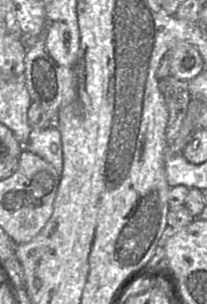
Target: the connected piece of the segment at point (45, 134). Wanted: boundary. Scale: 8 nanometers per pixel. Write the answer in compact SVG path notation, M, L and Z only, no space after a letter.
M56 126L44 129L32 129L23 149L33 152L52 166L61 175L63 168L63 151L61 134Z

